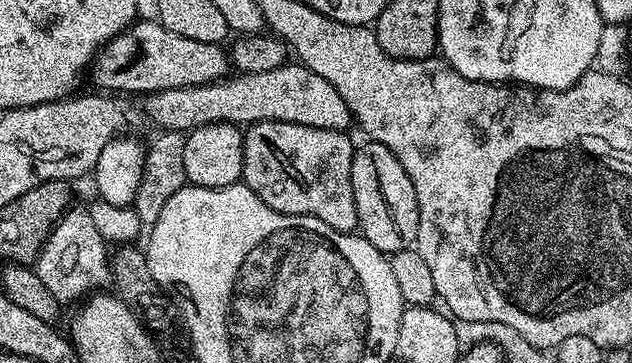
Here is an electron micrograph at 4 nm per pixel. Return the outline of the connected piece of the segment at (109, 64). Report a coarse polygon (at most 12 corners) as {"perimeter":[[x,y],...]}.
{"perimeter":[[148,19],[105,43],[108,93],[219,83],[230,55]]}

